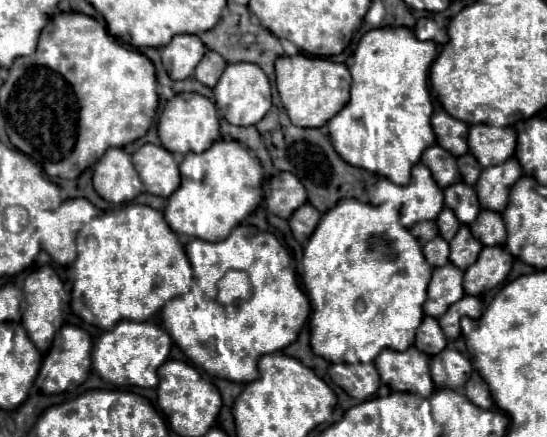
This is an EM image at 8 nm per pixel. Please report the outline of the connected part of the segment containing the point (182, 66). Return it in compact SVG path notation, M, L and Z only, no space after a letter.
M194 34L174 36L172 42L160 50L162 64L172 80L186 80L206 54L206 46Z

